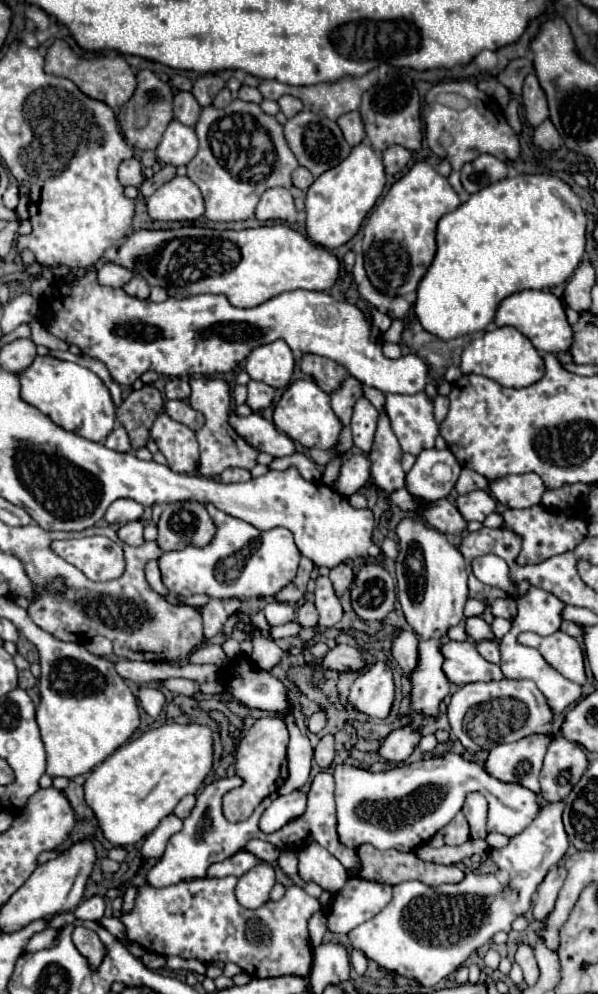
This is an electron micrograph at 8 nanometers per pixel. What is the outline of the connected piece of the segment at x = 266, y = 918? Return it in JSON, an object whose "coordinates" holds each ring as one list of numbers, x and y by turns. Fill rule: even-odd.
{"coordinates":[[199,878,199,880,185,880,167,888,155,886,139,886,135,906,131,912,121,912,119,922,125,924,125,938,129,942,139,944,145,952,159,954,159,956,181,956,185,960,193,958,203,964,215,962,233,962,243,968,251,978,273,978,273,976,307,976,311,968,311,946,307,938,307,920,321,910,317,898,309,896,299,886,287,886,285,894,277,902,265,902,257,910,243,908,233,894,237,878]]}

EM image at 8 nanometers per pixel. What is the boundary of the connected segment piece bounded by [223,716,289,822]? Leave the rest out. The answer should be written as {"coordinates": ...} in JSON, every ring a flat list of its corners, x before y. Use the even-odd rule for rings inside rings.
{"coordinates":[[279,716,259,718,243,734,237,756,235,756,235,770,237,770,237,776,241,776,245,782,241,788,227,792,223,798,223,814,229,822,247,820,251,812,255,810,255,806,279,788,279,776,281,776,285,754,287,754,287,742,289,742,289,732,287,732,285,720]]}

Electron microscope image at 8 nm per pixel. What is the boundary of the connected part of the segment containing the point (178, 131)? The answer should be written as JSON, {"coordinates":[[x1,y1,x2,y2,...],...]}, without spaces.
{"coordinates":[[171,120,171,124,163,134,161,144,155,148,155,154,163,164,171,164,171,166,187,164,197,154,195,130,177,120]]}

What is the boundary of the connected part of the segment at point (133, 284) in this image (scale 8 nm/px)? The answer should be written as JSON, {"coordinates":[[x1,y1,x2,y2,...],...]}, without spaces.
{"coordinates":[[135,276,135,278,131,278,125,286,123,286,123,290,127,292,127,294,131,294,131,296,135,296,135,298,141,298,141,300,145,300,145,298,149,298,149,284,145,282,145,278,141,278,141,276]]}

